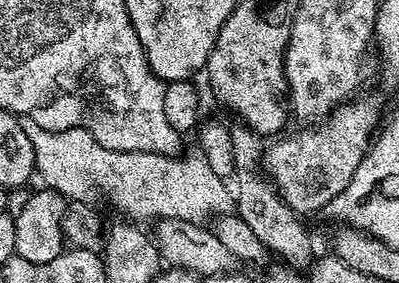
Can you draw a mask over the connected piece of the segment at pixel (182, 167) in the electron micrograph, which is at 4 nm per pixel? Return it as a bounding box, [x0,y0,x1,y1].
[21,119,235,221]

